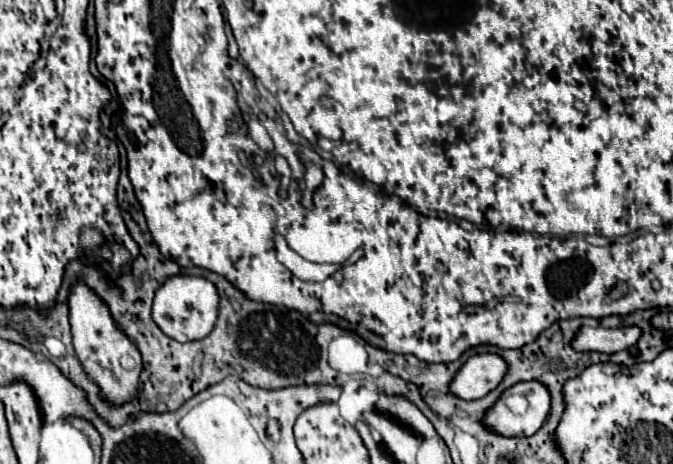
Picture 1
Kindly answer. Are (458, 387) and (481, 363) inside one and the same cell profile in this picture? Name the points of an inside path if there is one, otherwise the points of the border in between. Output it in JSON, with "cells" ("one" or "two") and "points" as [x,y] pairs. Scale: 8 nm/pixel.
{"cells":"one","points":[[468,374]]}

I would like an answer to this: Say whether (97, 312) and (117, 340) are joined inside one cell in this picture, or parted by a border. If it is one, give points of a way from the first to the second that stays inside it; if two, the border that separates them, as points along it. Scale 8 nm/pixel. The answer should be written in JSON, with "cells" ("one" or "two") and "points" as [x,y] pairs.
{"cells":"one","points":[[106,326]]}

